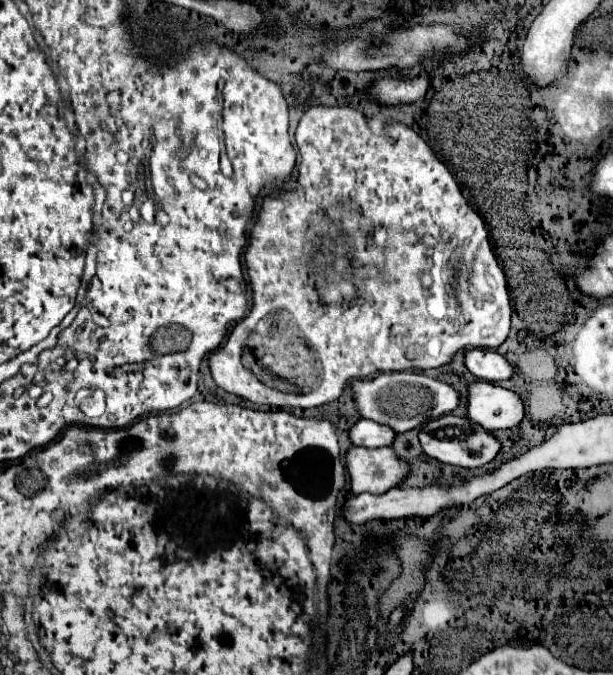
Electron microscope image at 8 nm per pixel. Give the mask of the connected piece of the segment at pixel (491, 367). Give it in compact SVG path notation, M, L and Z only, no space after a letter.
M469 349L465 353L465 367L483 381L505 381L513 377L513 365L493 349Z

